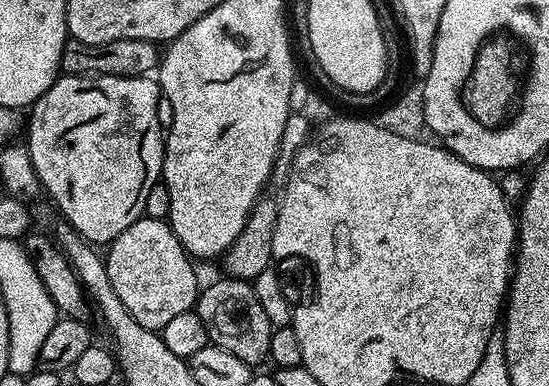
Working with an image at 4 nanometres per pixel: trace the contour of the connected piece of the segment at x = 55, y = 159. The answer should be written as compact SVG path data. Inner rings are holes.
M60 75L58 80L37 98L37 102L29 109L29 119L25 124L25 147L29 158L33 162L33 170L39 179L39 187L53 203L59 207L59 212L64 221L75 229L76 233L88 244L96 246L109 246L133 222L137 222L143 215L145 198L149 198L149 190L153 190L155 184L160 183L163 175L163 145L165 143L164 125L159 125L159 104L161 108L161 89L150 75L146 76L69 76Z

